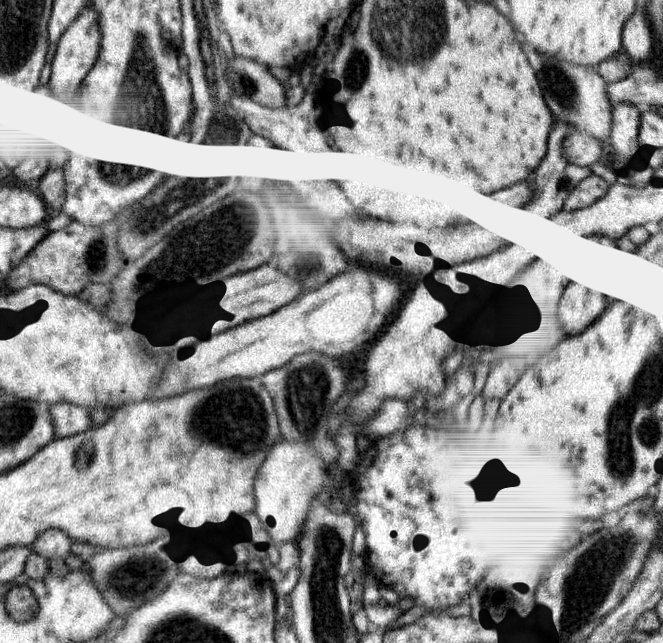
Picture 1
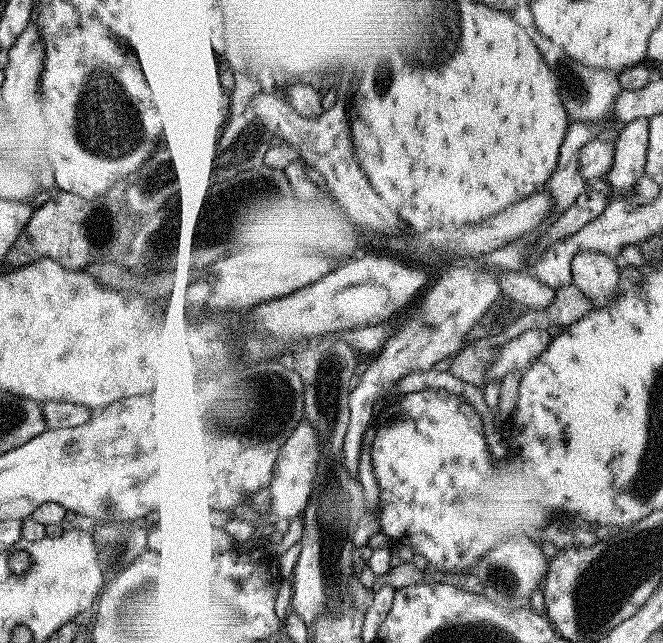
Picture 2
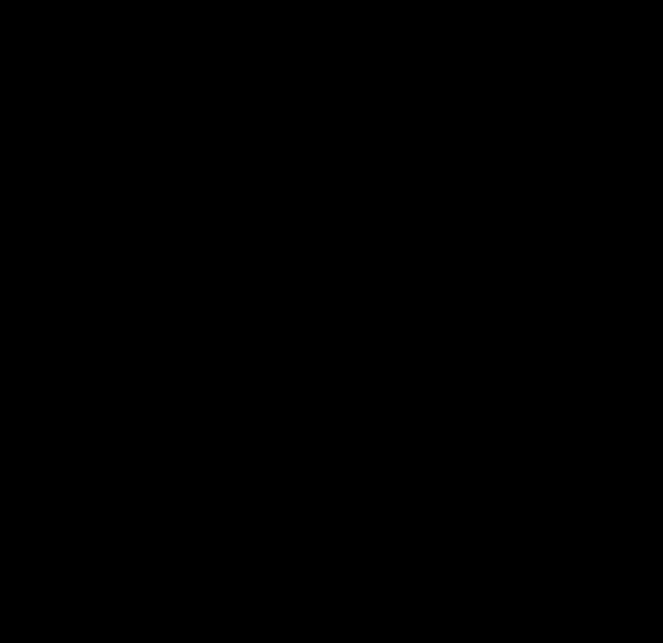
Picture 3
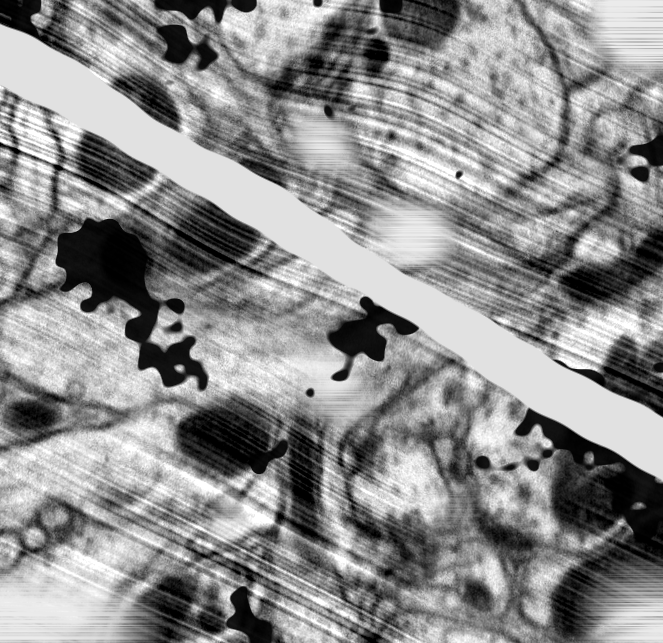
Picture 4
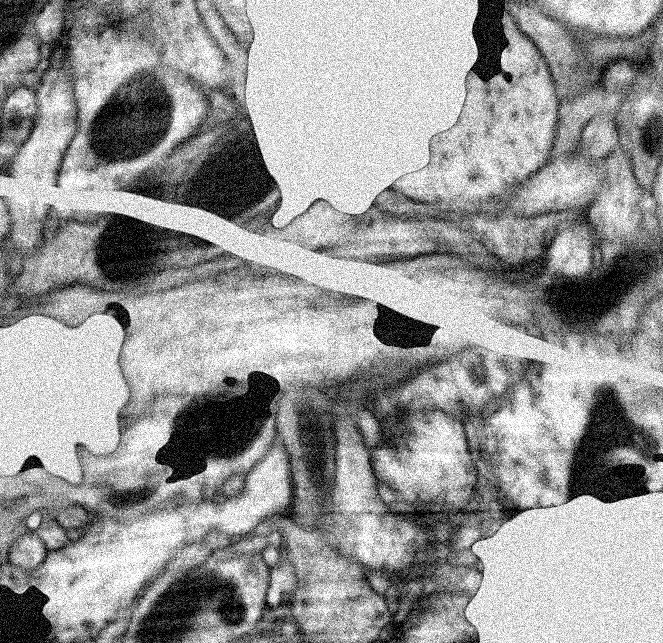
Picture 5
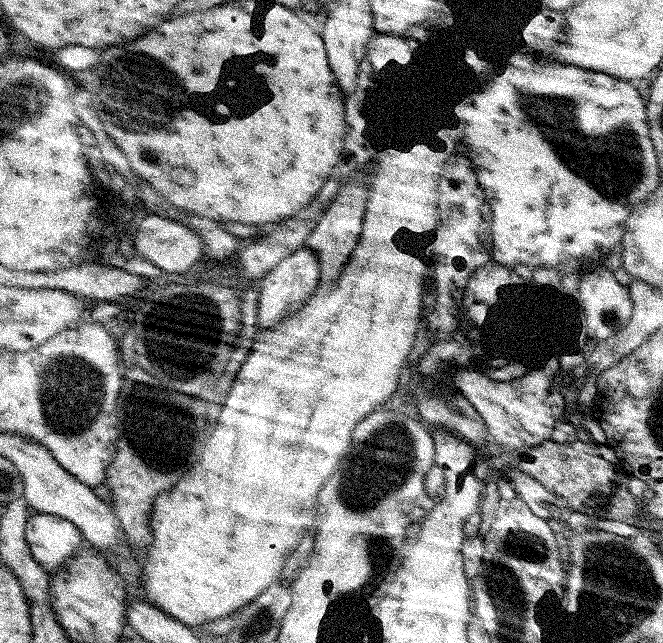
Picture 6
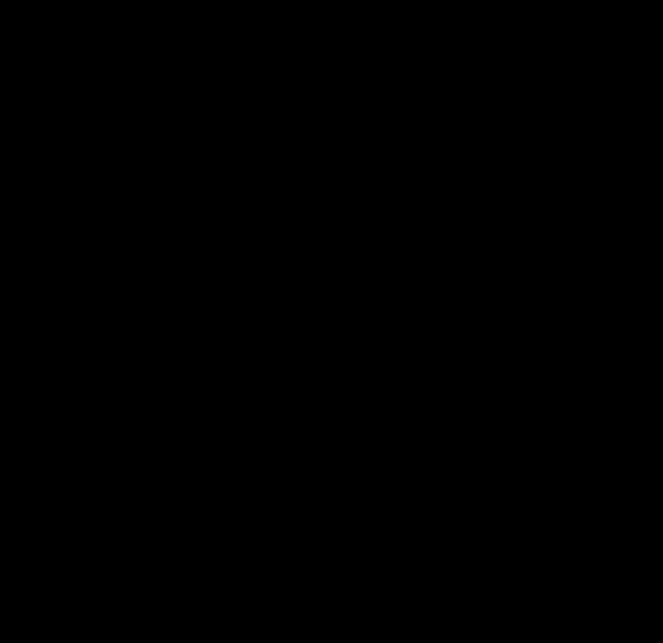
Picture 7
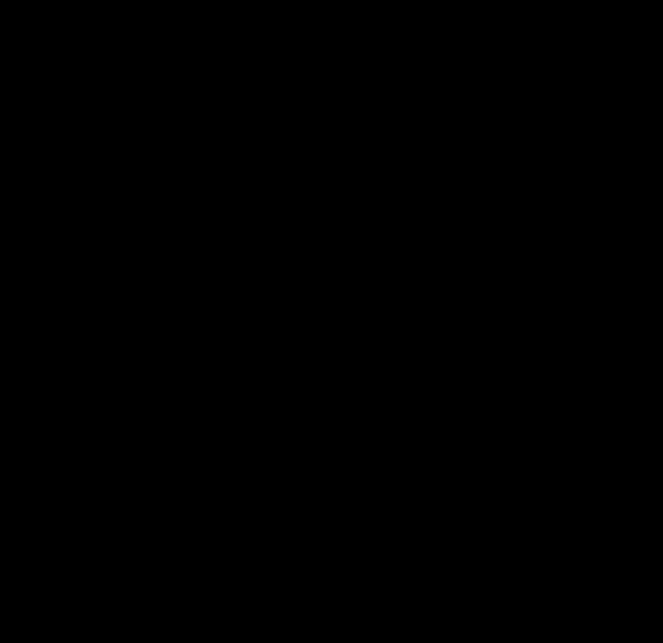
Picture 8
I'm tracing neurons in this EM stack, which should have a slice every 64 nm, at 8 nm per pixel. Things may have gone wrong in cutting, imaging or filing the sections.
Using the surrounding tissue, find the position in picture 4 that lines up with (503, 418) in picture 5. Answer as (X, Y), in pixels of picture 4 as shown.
(477, 434)

